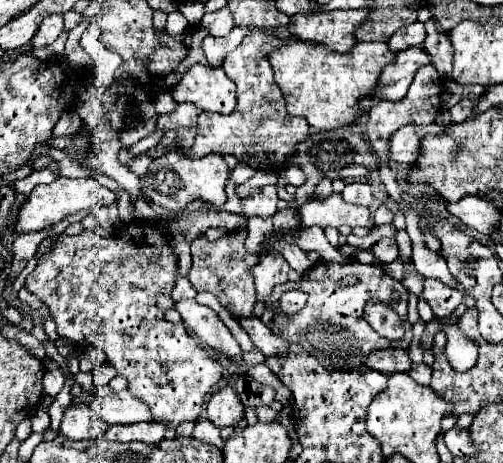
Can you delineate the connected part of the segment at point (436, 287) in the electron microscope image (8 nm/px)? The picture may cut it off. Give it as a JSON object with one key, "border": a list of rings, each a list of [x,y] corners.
{"border":[[[424,279],[424,291],[422,297],[428,301],[436,317],[448,317],[462,301],[464,295],[458,289],[450,289],[448,285],[436,281],[436,279]]]}

